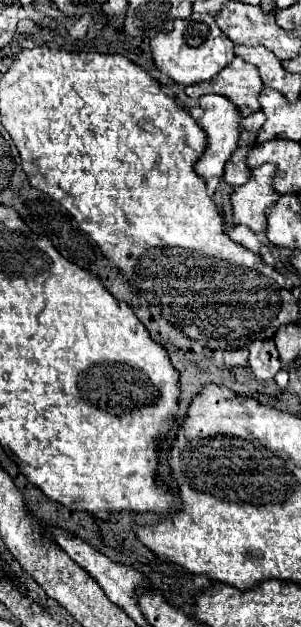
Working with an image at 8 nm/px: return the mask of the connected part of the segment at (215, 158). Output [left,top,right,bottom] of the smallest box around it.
[194,94,240,180]

